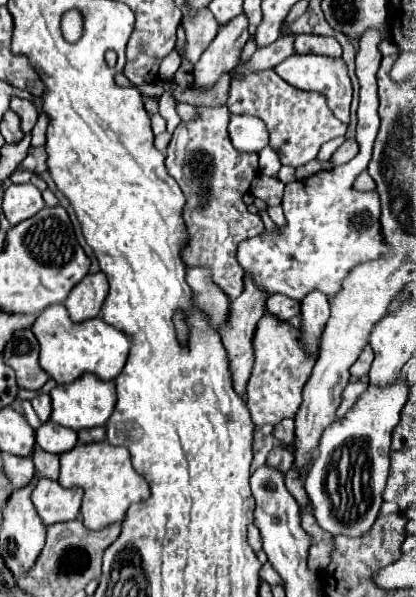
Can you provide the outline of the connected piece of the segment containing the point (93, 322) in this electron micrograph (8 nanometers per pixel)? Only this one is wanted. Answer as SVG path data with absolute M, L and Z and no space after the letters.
M64 305L46 307L34 321L32 333L40 345L40 367L60 385L72 383L84 373L92 373L102 381L112 381L122 371L132 347L132 339L124 331L104 323L100 317L74 323Z

